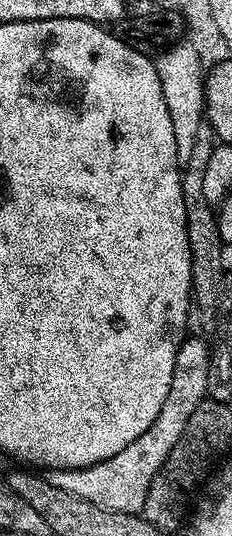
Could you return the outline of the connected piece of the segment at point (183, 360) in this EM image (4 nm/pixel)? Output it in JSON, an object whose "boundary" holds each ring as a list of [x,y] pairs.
{"boundary":[[[197,337],[190,341],[189,338],[182,340],[177,346],[175,371],[171,371],[171,388],[167,390],[167,399],[163,399],[163,408],[159,410],[155,423],[151,423],[151,427],[147,427],[147,431],[143,431],[135,443],[127,443],[119,455],[111,455],[111,459],[103,459],[103,463],[95,463],[86,469],[50,469],[47,479],[55,487],[79,499],[87,499],[87,503],[95,503],[95,507],[140,514],[151,487],[151,479],[155,479],[159,467],[163,467],[171,447],[179,443],[187,427],[187,419],[191,419],[191,411],[195,411],[195,407],[206,400],[210,375],[208,347]]]}

